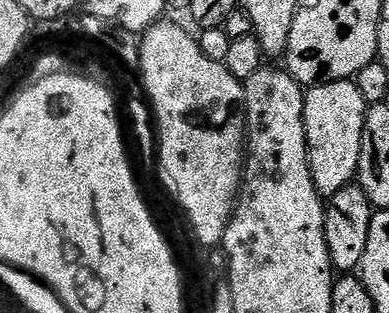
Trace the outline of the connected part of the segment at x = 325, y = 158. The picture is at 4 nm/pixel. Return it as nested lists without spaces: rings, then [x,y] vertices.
[[[356,80],[323,81],[320,85],[310,85],[305,89],[303,123],[307,139],[307,159],[311,167],[311,179],[321,192],[322,198],[334,197],[343,187],[354,184],[359,167],[359,147],[363,147],[363,123],[366,111],[363,94],[359,92]]]

